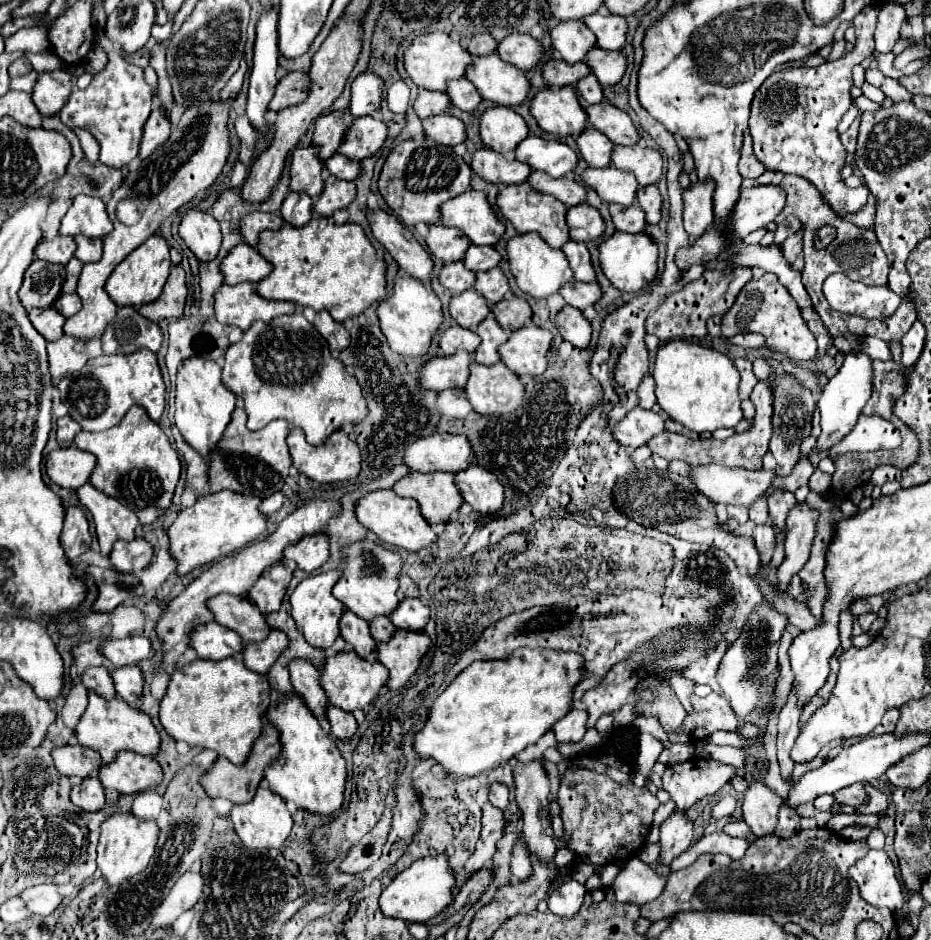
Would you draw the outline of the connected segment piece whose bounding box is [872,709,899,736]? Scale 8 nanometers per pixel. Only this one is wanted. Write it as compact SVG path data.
M893 709L893 711L887 711L883 721L879 724L872 733L874 736L881 735L884 733L891 733L895 731L895 725L897 725L897 719L899 719L899 709Z

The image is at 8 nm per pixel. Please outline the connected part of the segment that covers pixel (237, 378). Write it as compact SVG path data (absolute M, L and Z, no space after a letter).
M301 313L283 315L273 323L253 323L253 327L245 331L243 339L229 345L229 349L225 351L221 377L225 387L243 397L245 411L249 415L247 427L253 431L265 427L269 421L285 419L291 425L303 429L311 445L323 445L329 435L333 435L333 431L341 429L345 423L357 425L367 417L367 401L363 397L359 381L347 373L345 365L339 359L331 357L325 339L321 339L319 331Z

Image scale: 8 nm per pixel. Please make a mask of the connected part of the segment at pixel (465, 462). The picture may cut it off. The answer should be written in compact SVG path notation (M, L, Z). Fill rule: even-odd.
M435 433L417 439L417 443L409 445L409 451L405 451L405 465L421 473L459 473L471 465L471 459L473 449L469 439L453 433Z

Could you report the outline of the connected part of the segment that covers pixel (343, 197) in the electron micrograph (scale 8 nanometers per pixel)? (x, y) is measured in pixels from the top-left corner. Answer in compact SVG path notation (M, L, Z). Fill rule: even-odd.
M333 175L325 179L325 189L313 205L313 213L321 217L331 217L337 209L345 209L357 197L357 185L353 181L343 181Z

